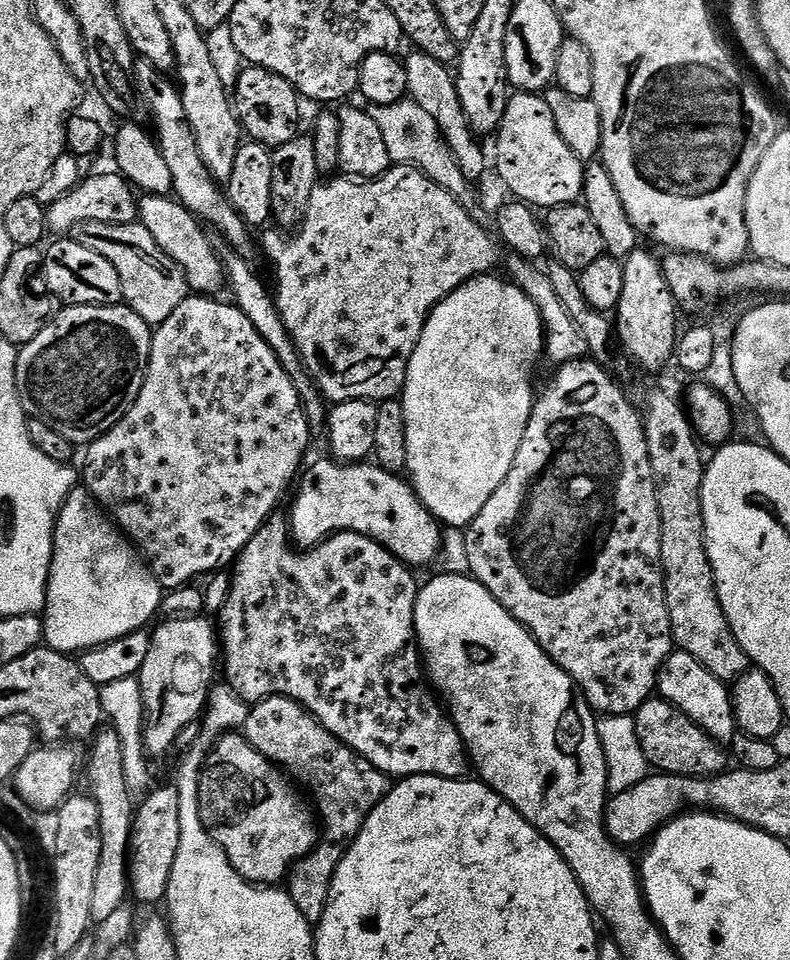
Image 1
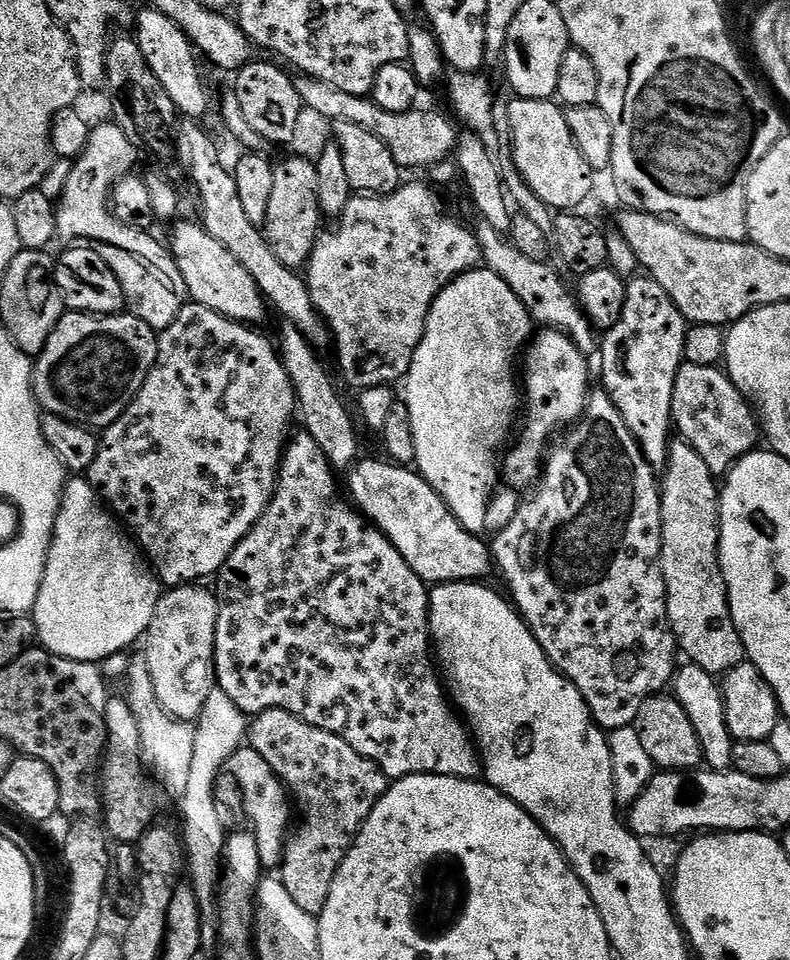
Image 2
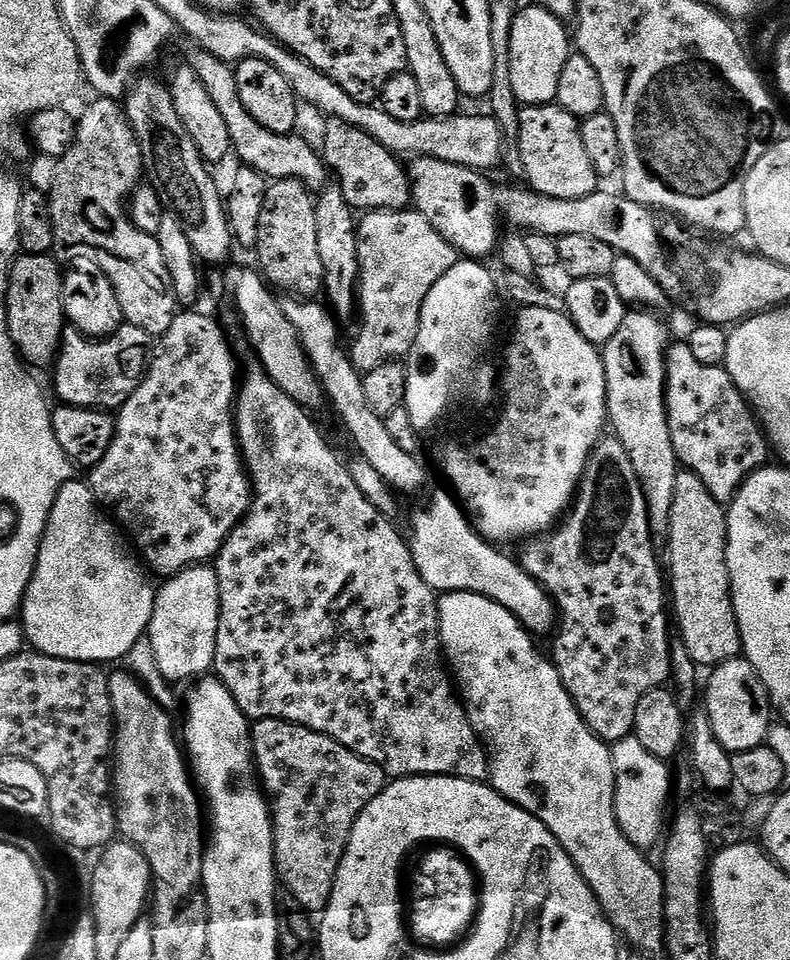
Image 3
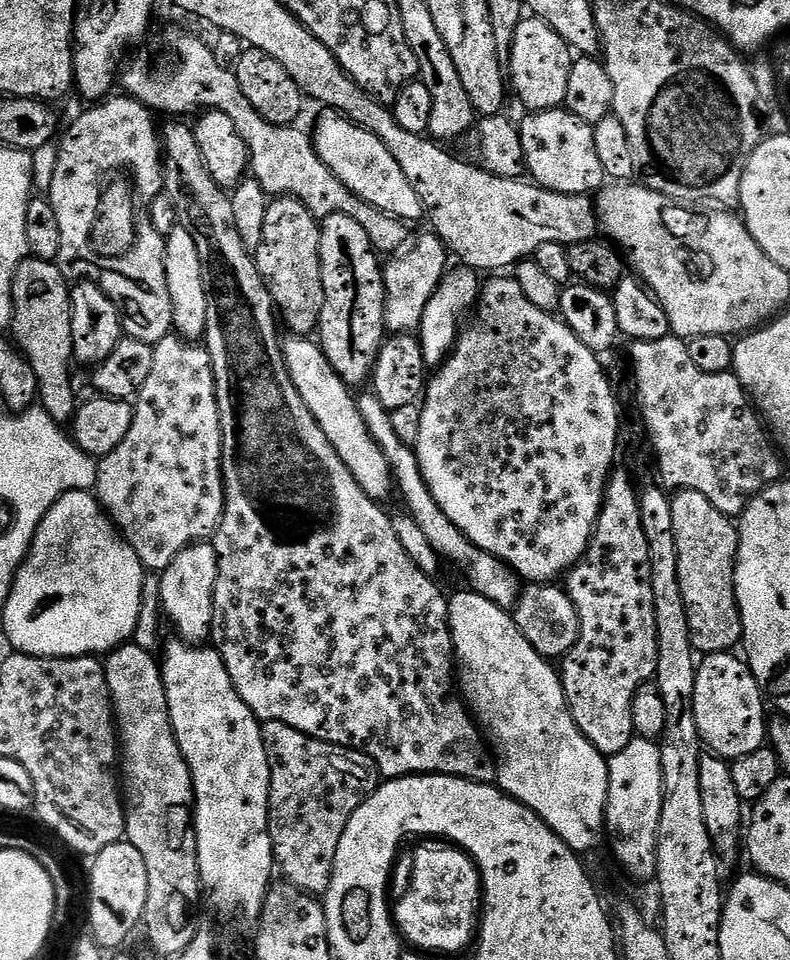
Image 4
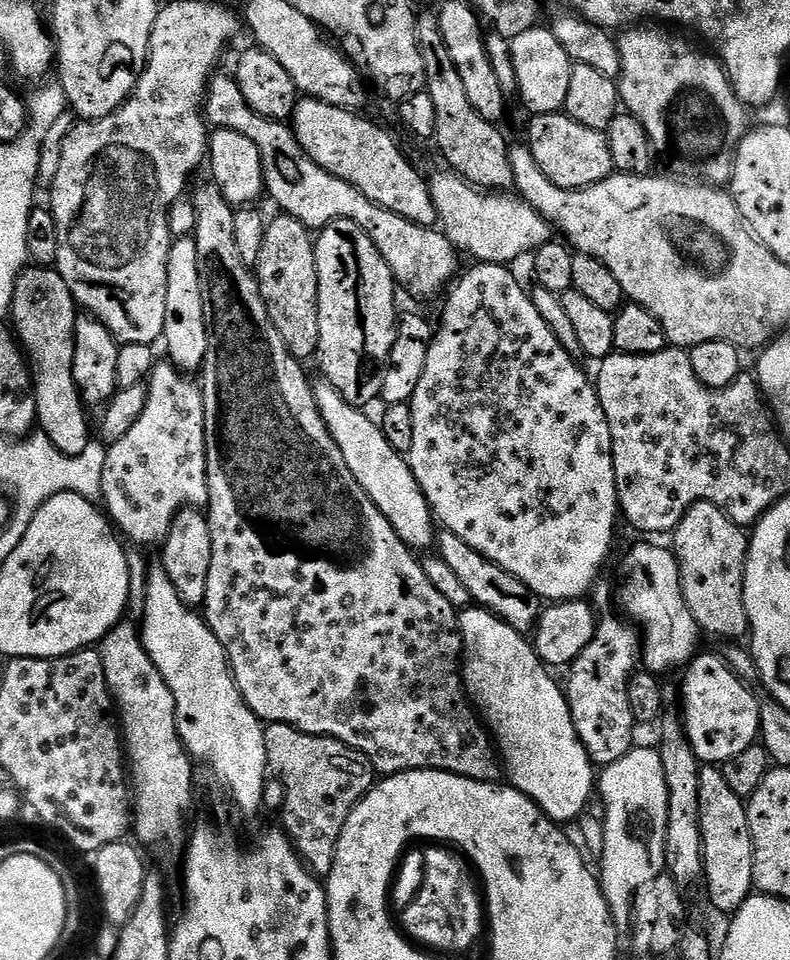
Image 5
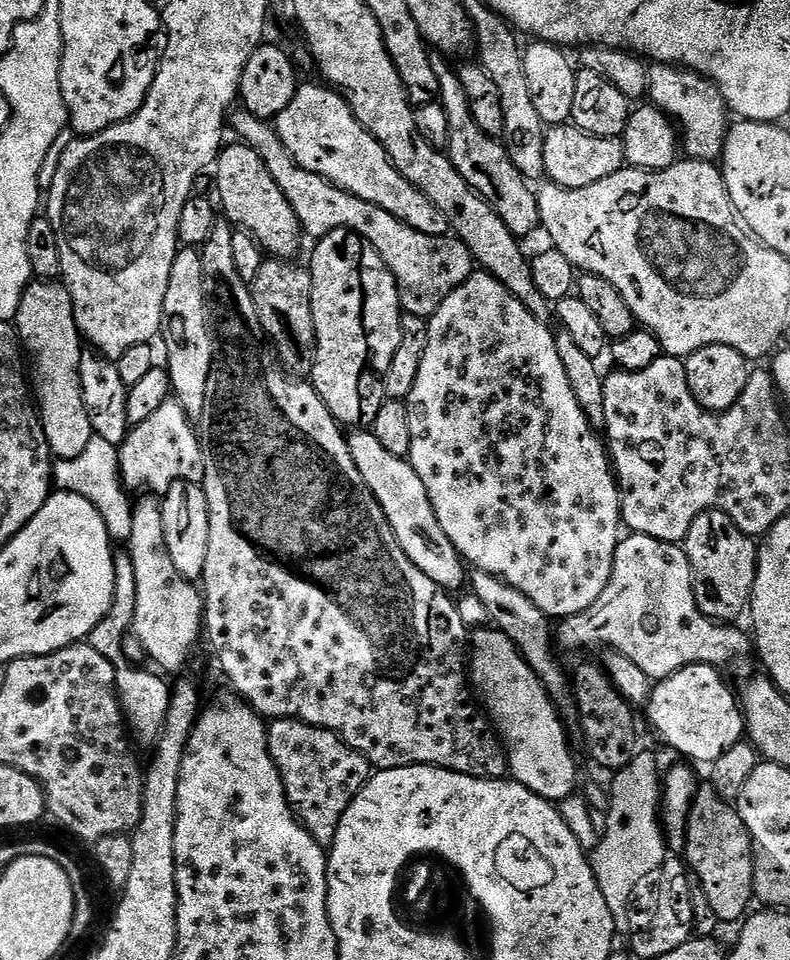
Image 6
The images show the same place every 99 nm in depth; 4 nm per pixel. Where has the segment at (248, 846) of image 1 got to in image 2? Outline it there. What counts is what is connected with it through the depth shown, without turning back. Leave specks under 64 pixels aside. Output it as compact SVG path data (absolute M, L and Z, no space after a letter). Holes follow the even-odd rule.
M241 746L225 764L220 767L220 773L216 776L214 786L214 799L216 799L216 809L221 818L233 816L236 820L245 820L247 827L252 833L252 837L258 842L258 858L265 869L279 869L284 859L284 846L288 842L290 835L290 823L288 824L288 808L290 812L290 797L285 789L284 783L266 766L266 758L258 754L253 748Z

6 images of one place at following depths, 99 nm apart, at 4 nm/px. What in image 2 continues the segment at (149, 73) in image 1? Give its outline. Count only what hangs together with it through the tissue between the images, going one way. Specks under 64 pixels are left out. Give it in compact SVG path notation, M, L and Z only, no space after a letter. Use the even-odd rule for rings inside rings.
M184 118L179 121L174 132L175 155L180 155L184 159L184 164L188 167L188 176L196 187L197 198L200 199L199 223L203 224L210 238L222 242L222 246L226 246L226 250L230 250L230 254L234 254L234 258L242 262L246 274L254 278L265 301L271 307L273 304L284 315L283 319L298 329L308 339L309 344L327 345L330 333L320 317L320 311L310 298L307 279L297 269L282 266L282 262L274 258L274 250L270 250L261 225L246 218L246 210L238 199L235 175L230 171L229 165L228 168L224 165L224 160L220 157L220 148L212 141L211 134L206 129L199 128L200 126L197 121Z

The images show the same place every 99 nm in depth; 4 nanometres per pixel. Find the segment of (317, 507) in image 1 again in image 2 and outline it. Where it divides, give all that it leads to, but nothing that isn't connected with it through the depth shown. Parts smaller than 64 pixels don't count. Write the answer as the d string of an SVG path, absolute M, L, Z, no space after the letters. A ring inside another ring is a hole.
M364 458L352 465L347 476L346 492L351 503L364 513L369 524L376 525L379 532L383 532L385 538L398 550L398 554L406 558L410 570L414 570L414 574L418 574L418 578L425 584L435 586L457 582L480 582L485 579L483 576L488 571L490 573L493 571L494 561L489 545L485 541L483 544L477 533L468 532L461 526L458 518L446 506L444 499L434 491L430 482L424 480L419 471L389 462L384 458L381 460Z

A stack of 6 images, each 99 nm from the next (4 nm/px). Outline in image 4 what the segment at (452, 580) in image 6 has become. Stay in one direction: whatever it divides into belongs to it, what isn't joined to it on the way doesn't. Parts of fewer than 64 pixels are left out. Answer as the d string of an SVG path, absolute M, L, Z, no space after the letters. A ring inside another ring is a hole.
M288 334L283 337L282 347L290 382L294 382L294 390L298 390L302 402L306 402L306 410L314 414L318 426L322 426L322 434L326 434L330 446L334 446L338 458L346 462L358 486L362 486L362 490L371 500L384 502L384 499L394 492L392 471L386 462L386 454L382 454L378 442L370 438L370 430L366 430L366 424L362 422L362 414L353 389L345 384L334 370L334 366L330 366L326 354L315 339Z

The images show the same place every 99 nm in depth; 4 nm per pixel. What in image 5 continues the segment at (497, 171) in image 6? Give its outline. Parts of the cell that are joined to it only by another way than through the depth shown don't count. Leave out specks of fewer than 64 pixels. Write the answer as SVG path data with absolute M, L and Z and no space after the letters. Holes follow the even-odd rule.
M421 11L416 18L416 37L418 38L418 50L422 50L422 63L426 66L426 91L434 101L434 114L438 118L438 130L436 131L435 147L440 147L444 160L449 169L459 174L468 181L473 188L487 190L497 194L504 194L515 185L514 170L510 166L508 157L509 141L504 141L504 136L497 125L486 122L478 110L470 103L470 97L466 95L466 89L462 83L462 77L458 75L458 69L454 67L454 61L450 59L450 50L446 50L446 38L442 38L440 29L440 17L435 11Z

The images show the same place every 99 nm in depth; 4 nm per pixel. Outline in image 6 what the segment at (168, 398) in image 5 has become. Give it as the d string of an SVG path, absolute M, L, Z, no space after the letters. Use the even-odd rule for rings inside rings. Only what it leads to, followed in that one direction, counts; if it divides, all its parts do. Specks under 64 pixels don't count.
M174 398L162 402L158 411L146 422L135 425L123 444L119 445L120 483L129 493L147 490L152 494L163 494L179 480L203 481L204 451L200 448L200 437L194 421Z

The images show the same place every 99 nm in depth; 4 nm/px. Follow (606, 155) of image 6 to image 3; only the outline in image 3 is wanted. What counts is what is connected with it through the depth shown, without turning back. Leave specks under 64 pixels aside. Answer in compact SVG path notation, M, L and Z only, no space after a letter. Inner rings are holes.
M553 102L521 107L519 140L518 155L524 163L524 176L526 180L529 180L527 183L531 191L550 198L566 198L567 200L586 198L591 192L597 191L598 177L590 162L590 154L586 154L586 146L582 146L580 121L566 110L562 110L559 104Z

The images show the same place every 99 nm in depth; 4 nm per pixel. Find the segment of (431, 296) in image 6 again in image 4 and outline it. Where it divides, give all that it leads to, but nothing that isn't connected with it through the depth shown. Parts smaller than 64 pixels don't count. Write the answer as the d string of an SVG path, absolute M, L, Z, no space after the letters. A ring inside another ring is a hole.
M172 32L168 36L168 57L159 56L156 52L140 52L136 57L134 56L127 61L126 67L119 73L119 87L124 87L121 89L127 95L156 114L169 112L167 115L172 118L184 118L187 112L197 111L196 113L199 113L201 110L227 114L233 120L234 126L238 126L238 134L242 134L242 138L248 147L251 175L260 183L262 190L268 192L269 197L293 196L298 202L302 202L302 206L306 206L306 210L310 210L310 214L321 222L335 212L354 218L354 222L358 222L358 226L362 226L362 230L366 230L372 247L377 253L396 254L405 247L404 239L408 236L407 230L404 229L407 228L405 221L398 220L394 216L387 216L382 210L370 206L362 198L354 195L332 173L330 166L326 166L326 162L322 162L322 158L318 158L311 135L307 131L304 133L300 126L266 122L262 118L262 114L258 114L258 110L254 110L254 106L250 106L250 102L246 102L246 98L242 94L242 86L238 86L235 71L231 67L224 68L223 62L198 37L191 36L188 32Z

